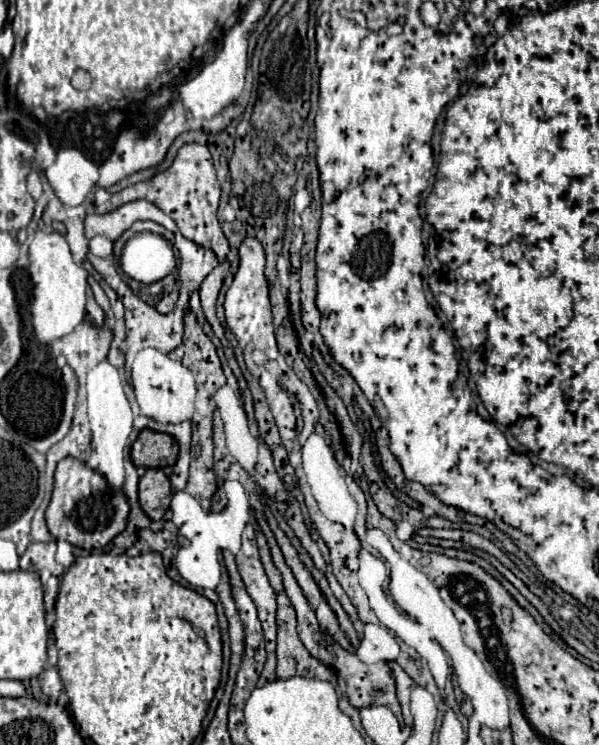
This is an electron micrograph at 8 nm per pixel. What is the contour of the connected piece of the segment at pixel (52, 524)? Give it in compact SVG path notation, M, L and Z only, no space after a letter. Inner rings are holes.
M65 456L55 470L55 488L49 508L45 512L49 532L59 538L67 540L73 546L79 546L87 552L105 548L115 536L119 536L127 528L129 516L129 500L127 496L113 488L103 474L89 468L85 462Z

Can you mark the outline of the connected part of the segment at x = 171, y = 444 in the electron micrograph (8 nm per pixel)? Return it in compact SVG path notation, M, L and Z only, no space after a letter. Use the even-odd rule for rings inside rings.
M143 430L131 448L133 464L147 468L173 466L177 462L177 454L179 446L175 438L155 430Z

